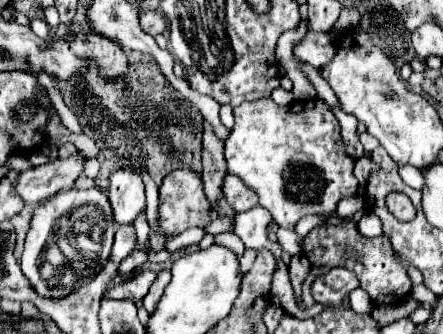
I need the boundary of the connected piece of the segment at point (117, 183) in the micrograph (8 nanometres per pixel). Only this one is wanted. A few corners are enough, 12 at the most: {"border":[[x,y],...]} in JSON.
{"border":[[131,168],[109,176],[115,222],[145,210],[143,182]]}

